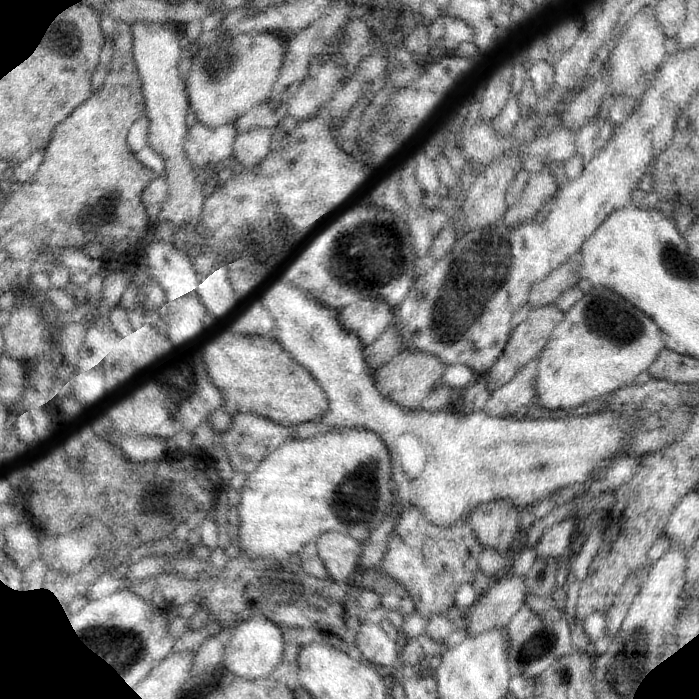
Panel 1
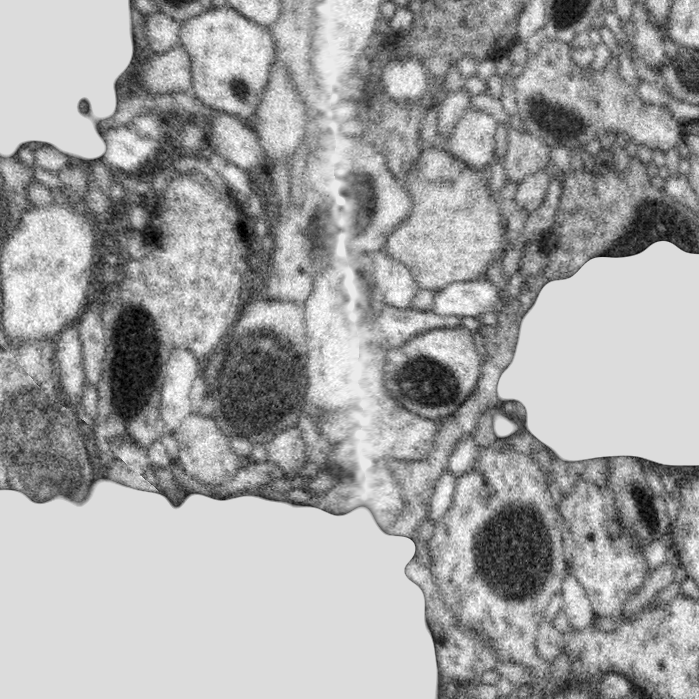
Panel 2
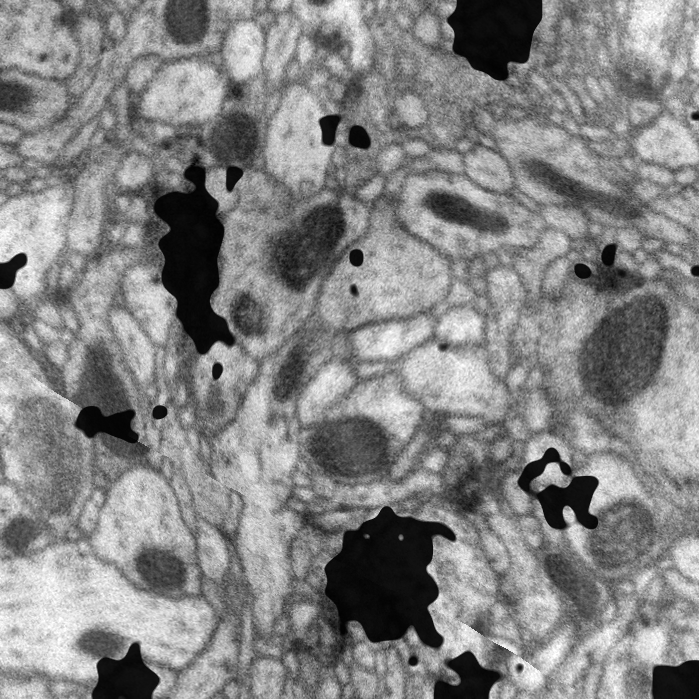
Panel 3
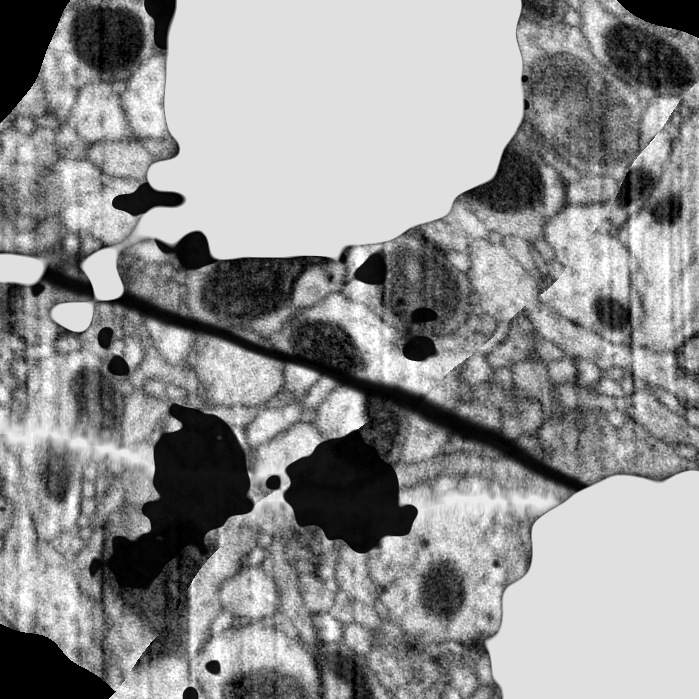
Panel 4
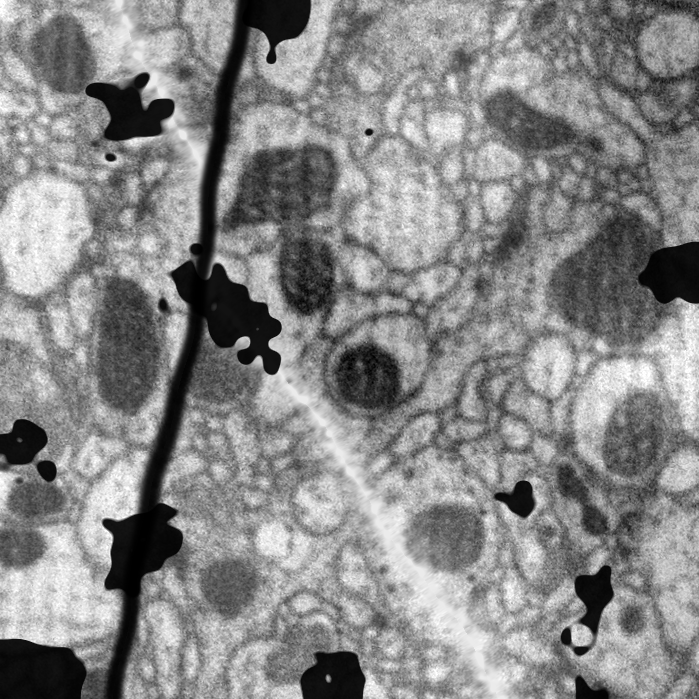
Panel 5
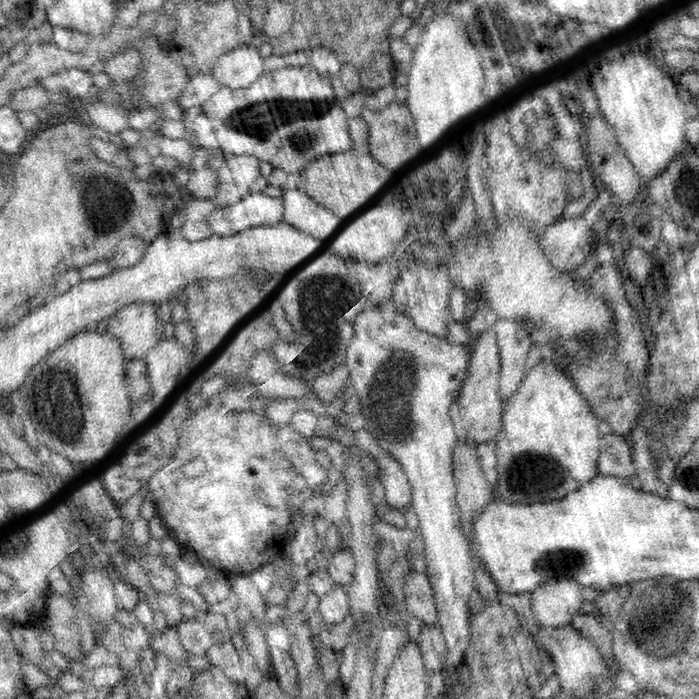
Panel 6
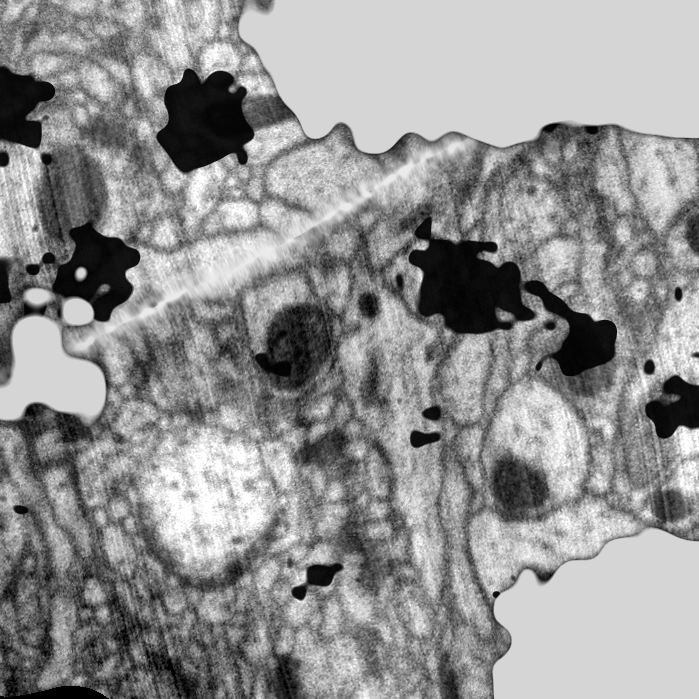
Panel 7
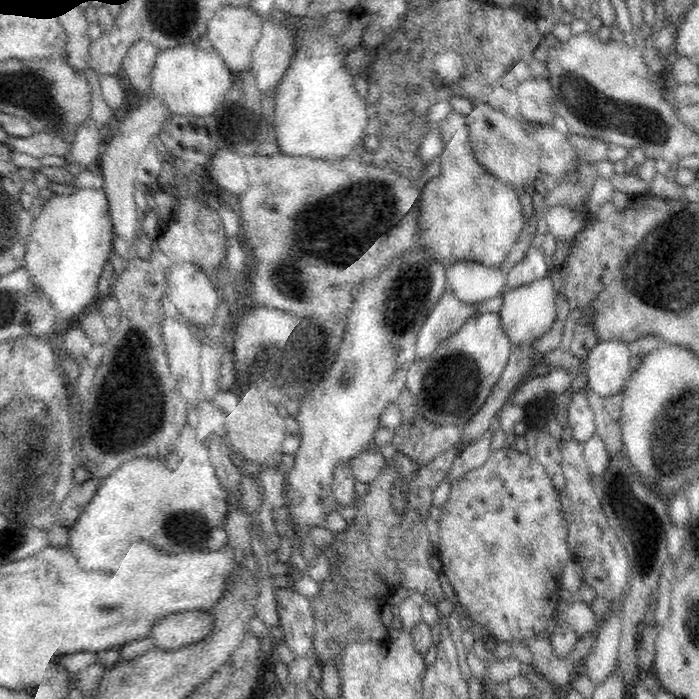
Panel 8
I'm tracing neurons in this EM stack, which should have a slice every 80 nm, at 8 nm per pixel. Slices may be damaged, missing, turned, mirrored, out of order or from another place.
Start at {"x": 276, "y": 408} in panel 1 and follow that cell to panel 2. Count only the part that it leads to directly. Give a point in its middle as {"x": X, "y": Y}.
{"x": 450, "y": 236}

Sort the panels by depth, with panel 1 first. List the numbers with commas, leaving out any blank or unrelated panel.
1, 6, 7, 3, 8, 4, 5, 2

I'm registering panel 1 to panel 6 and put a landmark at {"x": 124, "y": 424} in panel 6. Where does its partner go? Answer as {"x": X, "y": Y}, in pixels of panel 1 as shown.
{"x": 270, "y": 85}

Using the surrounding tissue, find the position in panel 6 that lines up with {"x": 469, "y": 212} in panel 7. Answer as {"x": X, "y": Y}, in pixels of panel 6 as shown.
{"x": 466, "y": 229}

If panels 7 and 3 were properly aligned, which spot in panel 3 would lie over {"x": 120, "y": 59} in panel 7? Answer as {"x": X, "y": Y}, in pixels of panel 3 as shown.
{"x": 613, "y": 211}

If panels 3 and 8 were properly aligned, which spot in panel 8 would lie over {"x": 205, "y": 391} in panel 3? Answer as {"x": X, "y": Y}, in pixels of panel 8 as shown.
{"x": 259, "y": 366}

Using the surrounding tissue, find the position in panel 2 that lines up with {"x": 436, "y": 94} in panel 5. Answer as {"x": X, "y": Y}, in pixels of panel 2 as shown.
{"x": 472, "y": 90}

